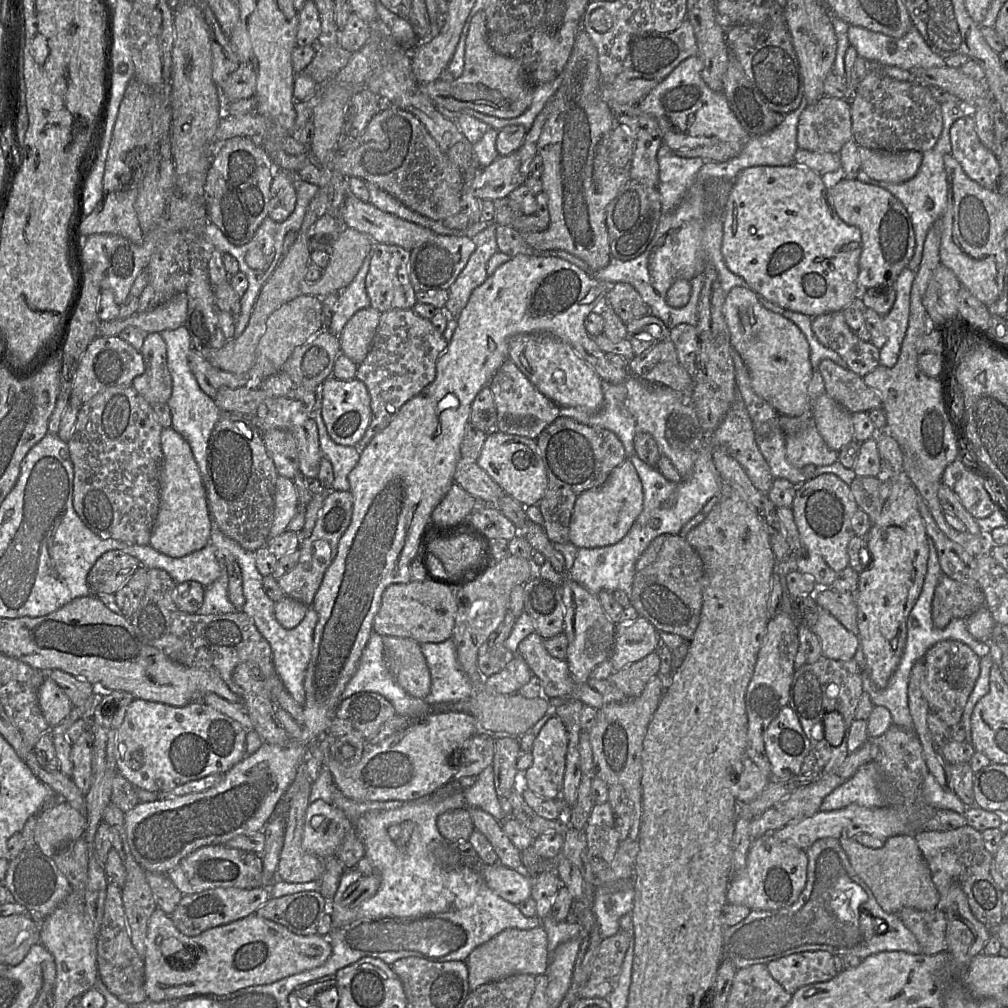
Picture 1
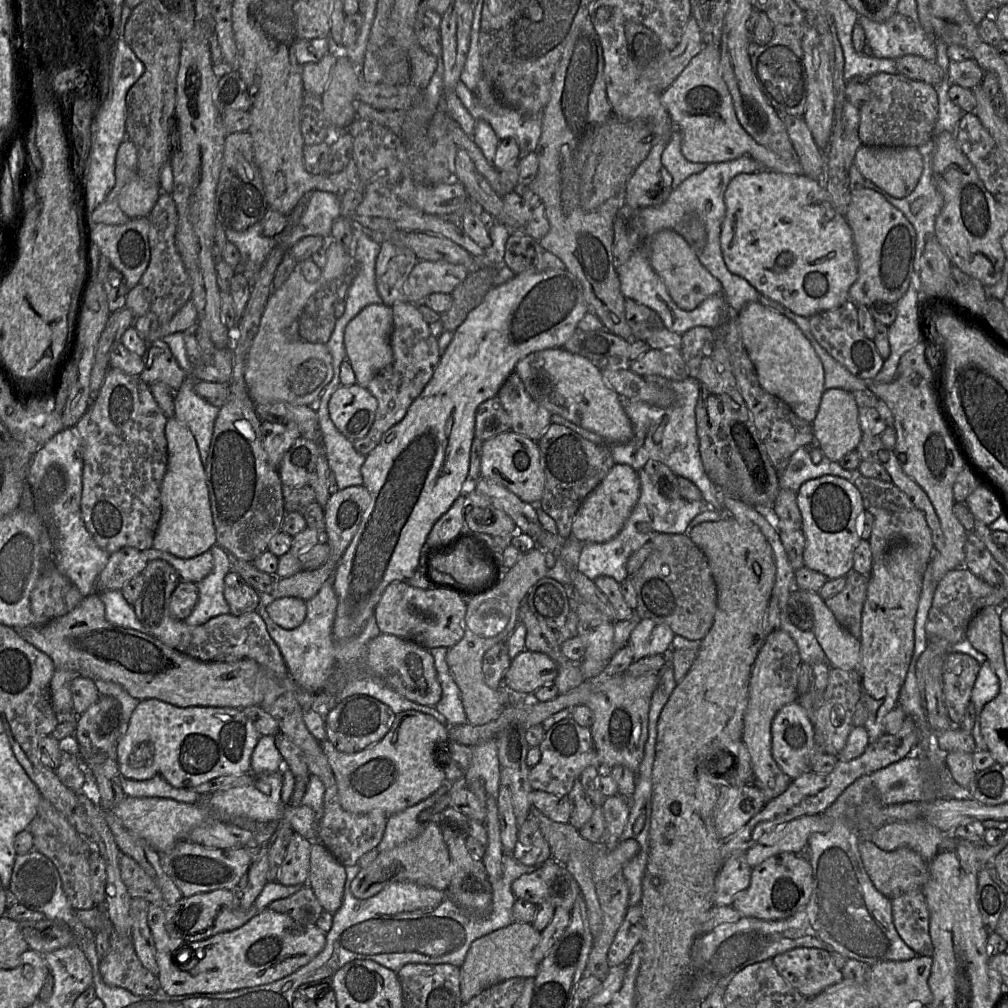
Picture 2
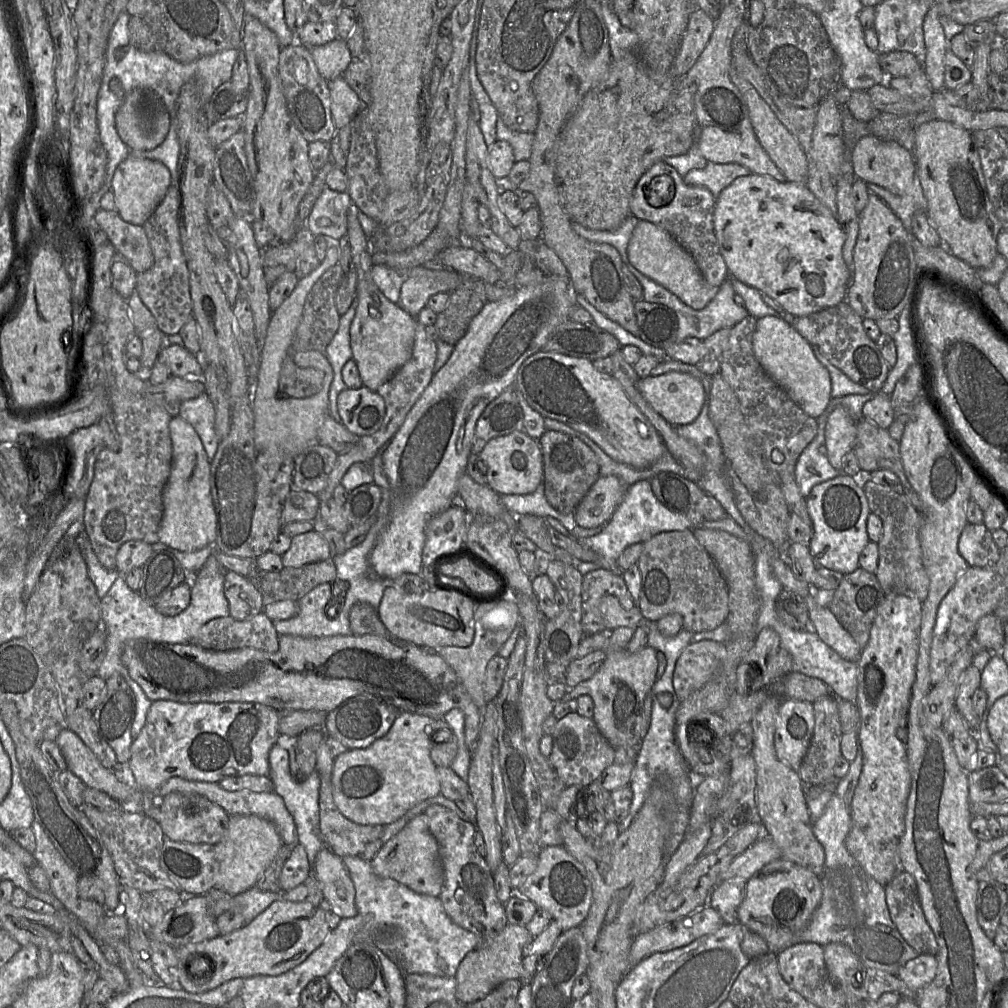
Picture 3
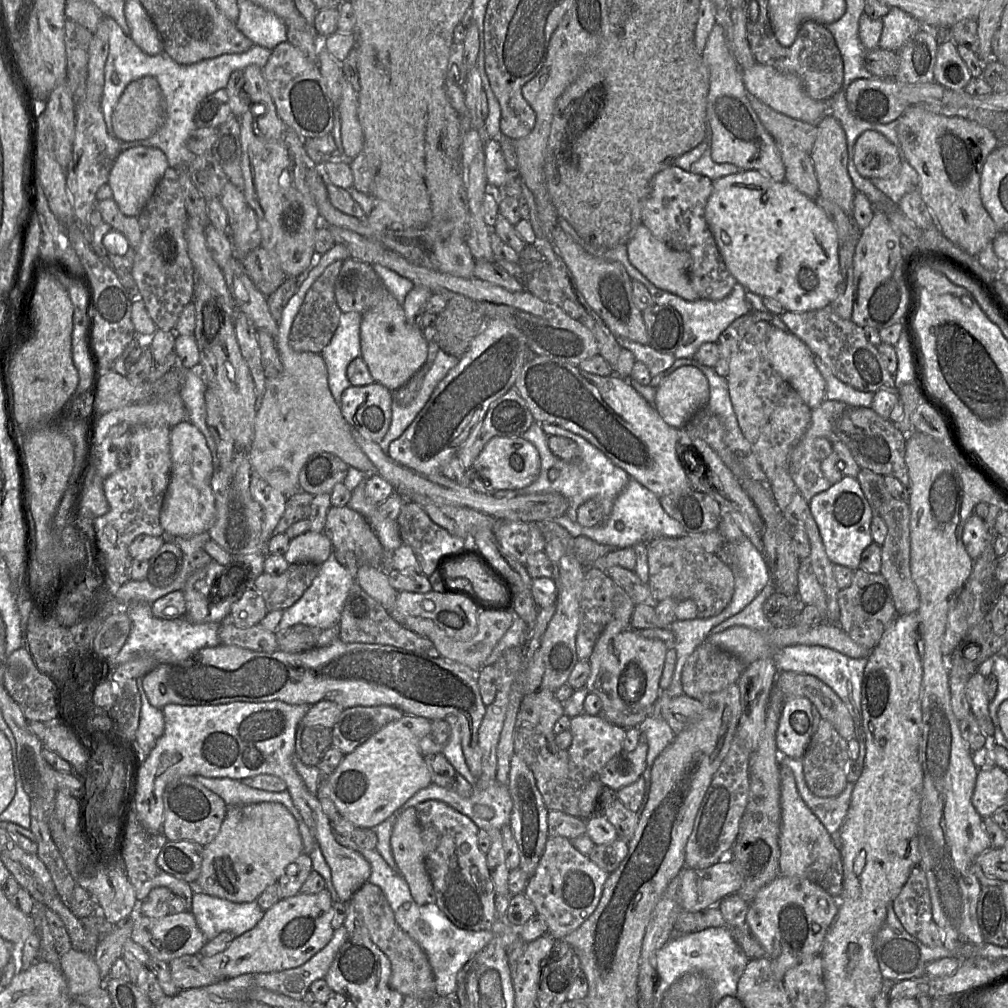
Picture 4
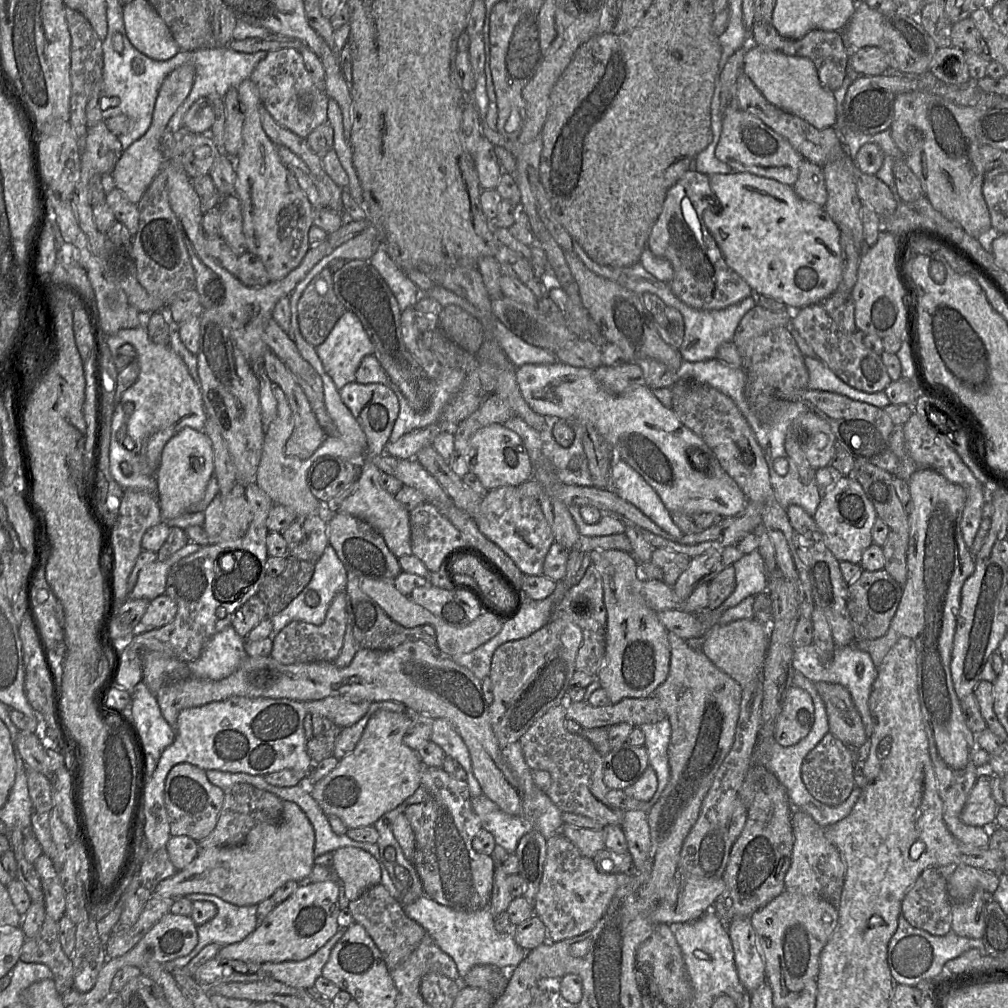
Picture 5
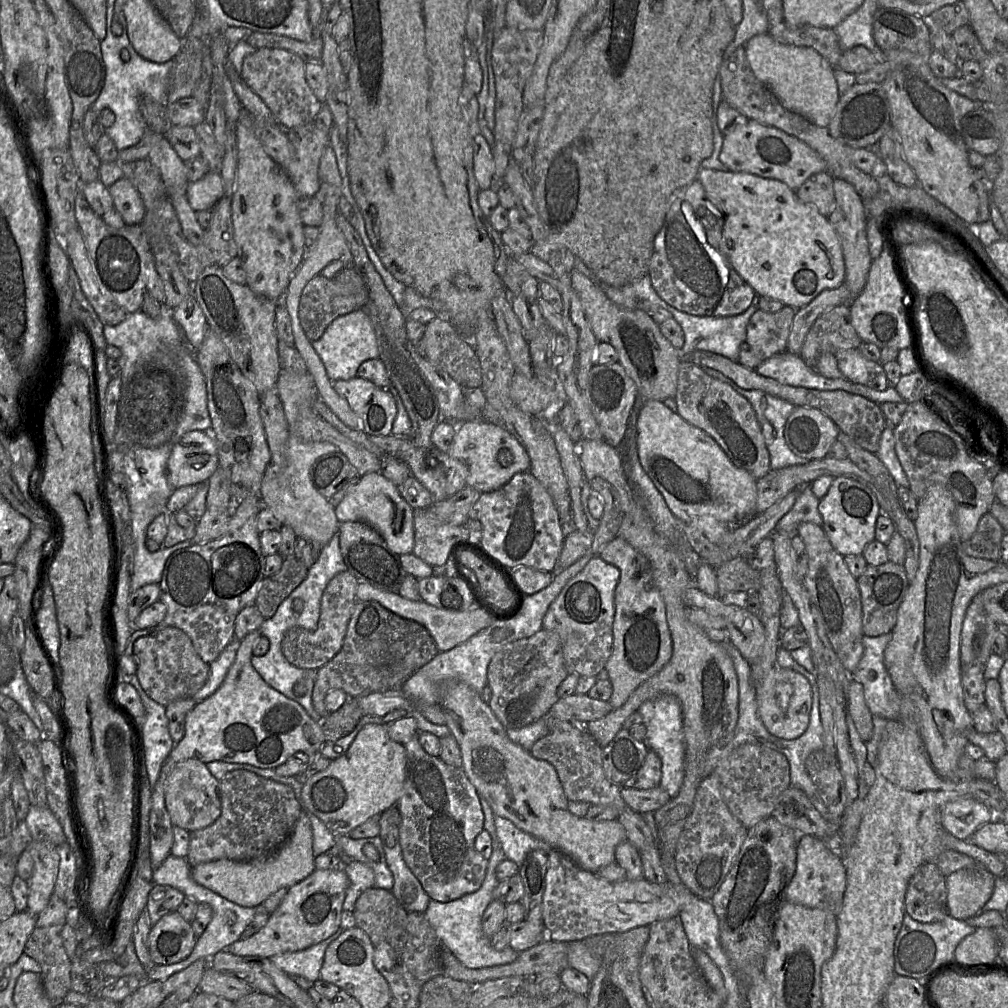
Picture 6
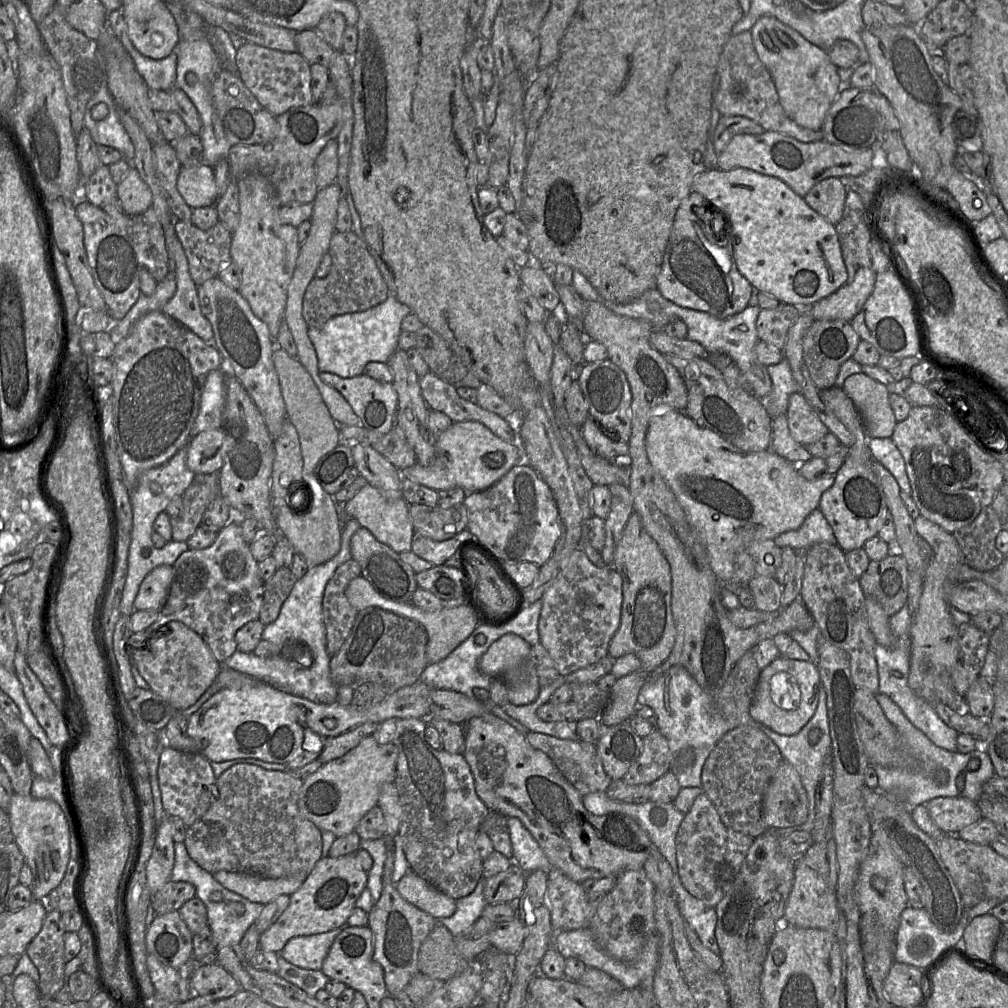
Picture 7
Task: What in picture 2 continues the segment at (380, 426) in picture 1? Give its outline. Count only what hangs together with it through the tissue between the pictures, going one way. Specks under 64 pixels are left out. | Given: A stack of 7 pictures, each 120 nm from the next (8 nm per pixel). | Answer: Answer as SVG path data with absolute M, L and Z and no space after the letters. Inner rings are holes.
M397 302L391 309L393 330L390 345L393 360L379 371L366 387L378 402L375 419L363 438L352 441L354 449L364 456L367 456L379 444L383 435L391 427L404 418L410 405L431 379L441 357L437 337L431 334L429 324L421 316L417 305Z

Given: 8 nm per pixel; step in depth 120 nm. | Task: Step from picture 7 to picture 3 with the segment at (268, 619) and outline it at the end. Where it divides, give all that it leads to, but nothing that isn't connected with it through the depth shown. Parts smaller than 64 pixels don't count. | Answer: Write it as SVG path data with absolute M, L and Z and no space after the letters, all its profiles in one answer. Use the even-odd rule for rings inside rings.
M323 560L301 567L284 567L279 572L256 568L249 578L263 597L263 605L282 600L299 601L313 588L336 580L336 567L332 561Z

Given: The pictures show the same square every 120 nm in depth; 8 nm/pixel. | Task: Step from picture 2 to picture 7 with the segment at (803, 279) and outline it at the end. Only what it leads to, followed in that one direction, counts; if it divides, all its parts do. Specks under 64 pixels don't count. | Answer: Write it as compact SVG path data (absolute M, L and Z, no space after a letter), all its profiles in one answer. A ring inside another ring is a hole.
M715 168L698 174L691 191L701 194L710 204L718 205L726 213L728 226L720 230L731 238L731 253L739 272L758 292L770 294L780 303L796 308L810 307L846 282L848 275L835 225L813 210L781 179L747 168Z

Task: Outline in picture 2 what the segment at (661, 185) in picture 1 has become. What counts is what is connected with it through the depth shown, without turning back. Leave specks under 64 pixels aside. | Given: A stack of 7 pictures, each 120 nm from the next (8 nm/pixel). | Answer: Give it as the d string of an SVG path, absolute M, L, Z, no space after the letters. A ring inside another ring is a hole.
M674 129L672 138L666 145L661 162L672 176L671 187L674 190L687 177L701 172L709 163L691 162L687 160L681 151L682 135L679 130Z

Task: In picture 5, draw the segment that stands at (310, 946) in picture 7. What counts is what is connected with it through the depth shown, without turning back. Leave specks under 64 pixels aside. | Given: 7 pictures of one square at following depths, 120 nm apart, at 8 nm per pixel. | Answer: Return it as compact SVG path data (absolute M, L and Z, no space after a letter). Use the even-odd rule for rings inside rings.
M339 928L320 949L301 961L285 961L280 963L267 962L261 969L271 978L288 986L308 989L313 987L327 963L334 945L344 935L346 929Z

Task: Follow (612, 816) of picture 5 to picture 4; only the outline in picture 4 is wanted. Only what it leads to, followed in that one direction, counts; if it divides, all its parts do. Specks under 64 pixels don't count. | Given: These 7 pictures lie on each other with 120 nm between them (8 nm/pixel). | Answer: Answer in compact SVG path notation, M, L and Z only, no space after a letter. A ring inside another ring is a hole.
M542 689L525 695L515 722L514 752L532 771L548 811L560 811L580 817L579 797L586 784L593 779L593 774L578 769L571 762L567 749L560 749L555 743L553 728L563 713L563 703L550 690Z

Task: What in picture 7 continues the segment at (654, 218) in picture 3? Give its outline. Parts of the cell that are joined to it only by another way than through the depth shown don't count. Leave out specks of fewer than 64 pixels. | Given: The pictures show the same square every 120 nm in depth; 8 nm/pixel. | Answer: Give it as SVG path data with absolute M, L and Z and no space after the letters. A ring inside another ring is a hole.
M691 191L678 207L655 289L680 307L725 319L748 306L753 287L736 266L731 253L731 238L720 230L723 225L719 213L713 212L712 217L713 204L710 204L711 208L708 204L709 201L701 194Z

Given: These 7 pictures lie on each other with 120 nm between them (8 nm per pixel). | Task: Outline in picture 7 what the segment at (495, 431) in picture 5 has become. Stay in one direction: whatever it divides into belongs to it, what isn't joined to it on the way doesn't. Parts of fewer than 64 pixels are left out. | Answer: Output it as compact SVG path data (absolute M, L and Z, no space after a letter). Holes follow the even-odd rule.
M469 420L453 422L435 437L435 459L432 464L422 466L415 463L400 473L403 479L436 491L462 488L467 493L472 493L491 487L520 461L524 460L519 441L518 444L508 443L482 423Z

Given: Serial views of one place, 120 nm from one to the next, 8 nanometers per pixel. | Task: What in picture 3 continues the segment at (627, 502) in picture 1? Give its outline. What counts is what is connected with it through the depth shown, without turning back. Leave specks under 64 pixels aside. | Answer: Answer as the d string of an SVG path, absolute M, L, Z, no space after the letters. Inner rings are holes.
M616 476L599 477L574 512L576 524L582 528L605 525L623 500L626 491L626 487Z

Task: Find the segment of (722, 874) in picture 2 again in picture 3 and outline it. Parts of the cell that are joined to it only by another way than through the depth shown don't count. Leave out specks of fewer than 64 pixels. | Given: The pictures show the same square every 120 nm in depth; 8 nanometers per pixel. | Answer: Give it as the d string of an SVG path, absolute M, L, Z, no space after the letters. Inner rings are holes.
M741 877L717 883L712 889L707 905L716 910L725 924L738 922L737 910L746 895L747 881Z

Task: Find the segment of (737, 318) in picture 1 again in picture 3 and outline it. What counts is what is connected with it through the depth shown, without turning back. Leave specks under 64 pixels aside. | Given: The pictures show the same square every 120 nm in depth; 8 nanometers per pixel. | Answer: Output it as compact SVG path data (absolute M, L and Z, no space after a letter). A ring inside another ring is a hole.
M779 316L757 318L752 338L753 352L766 374L783 388L810 417L816 419L826 410L831 397L828 370L815 357L810 343Z

